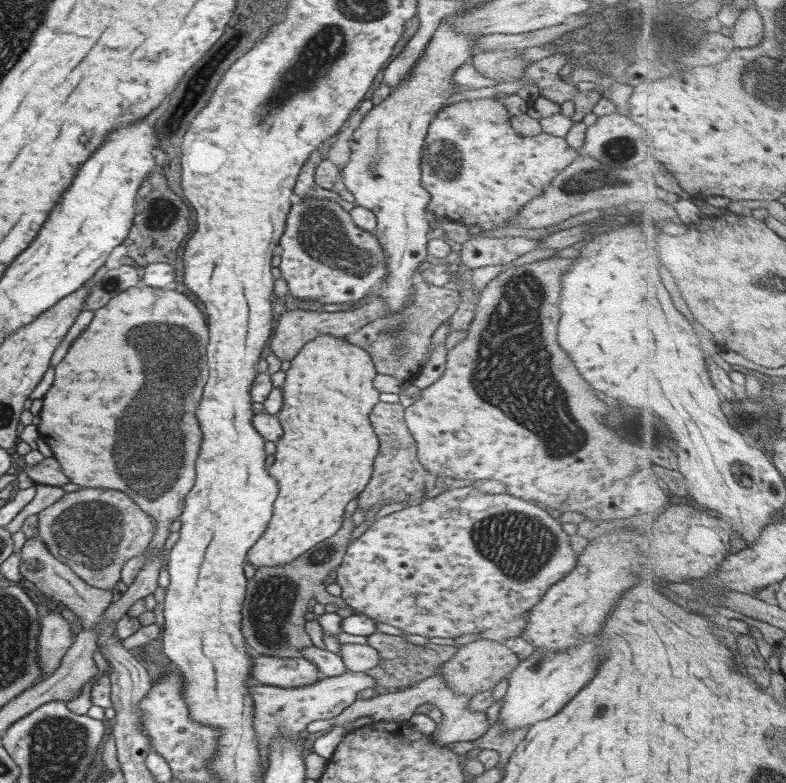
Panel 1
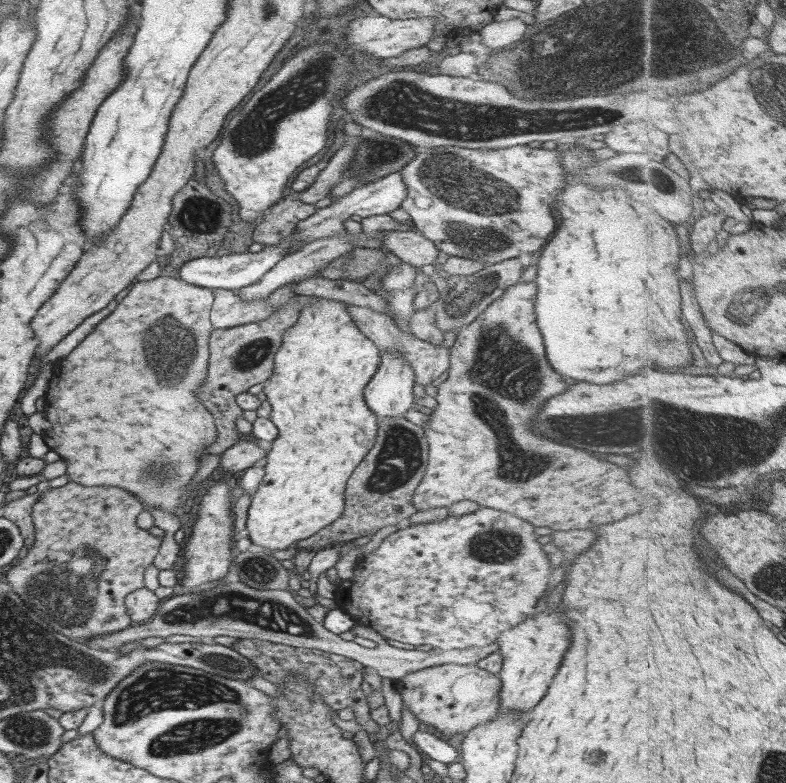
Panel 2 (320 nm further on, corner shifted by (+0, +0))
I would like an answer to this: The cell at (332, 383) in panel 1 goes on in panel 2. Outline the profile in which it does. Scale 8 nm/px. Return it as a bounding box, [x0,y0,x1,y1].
[245,298,380,552]

